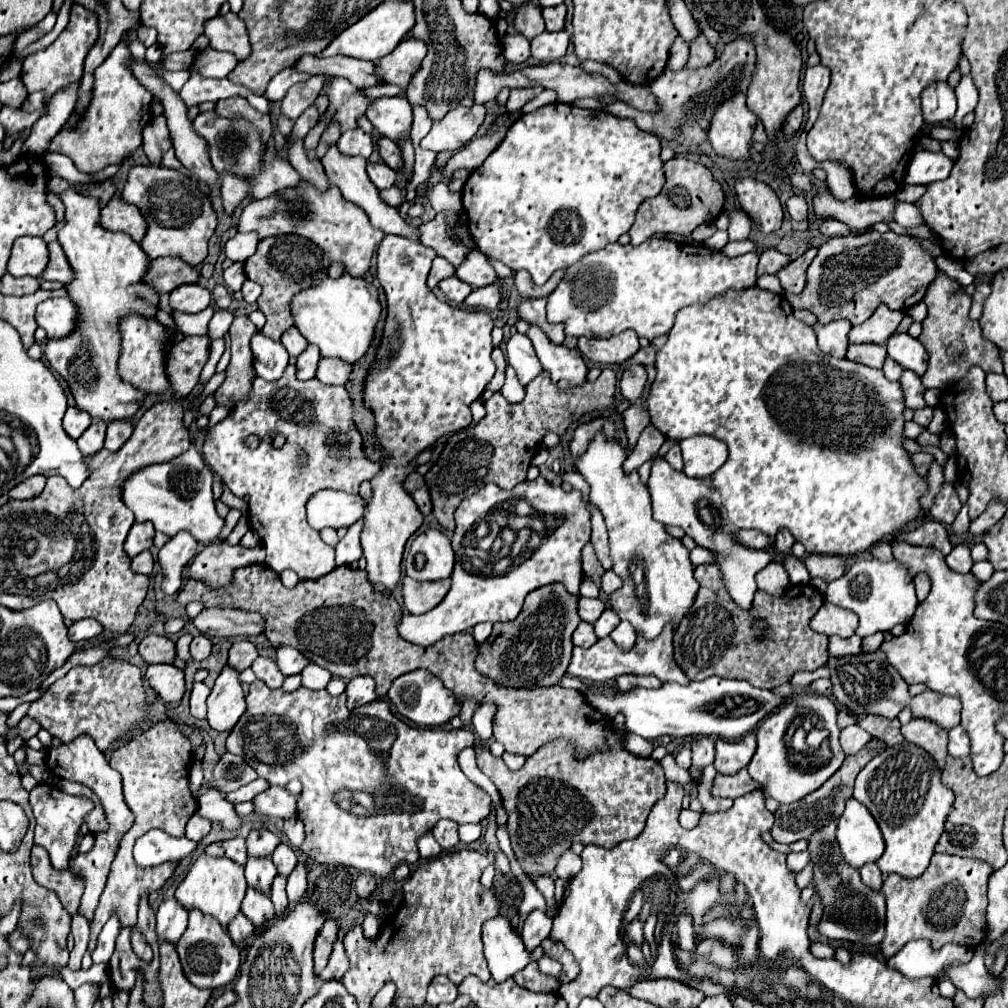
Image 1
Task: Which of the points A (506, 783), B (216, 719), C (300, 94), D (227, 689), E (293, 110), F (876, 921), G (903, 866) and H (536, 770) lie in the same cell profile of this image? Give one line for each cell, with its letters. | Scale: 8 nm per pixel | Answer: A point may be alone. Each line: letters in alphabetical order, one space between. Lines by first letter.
A H
B D
C E
F
G

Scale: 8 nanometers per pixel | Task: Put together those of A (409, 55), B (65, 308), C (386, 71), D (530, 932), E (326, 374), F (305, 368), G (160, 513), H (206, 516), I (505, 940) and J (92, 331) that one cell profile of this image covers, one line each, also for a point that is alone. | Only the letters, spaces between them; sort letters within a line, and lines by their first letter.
A C
B
D
E
F
G H
I
J

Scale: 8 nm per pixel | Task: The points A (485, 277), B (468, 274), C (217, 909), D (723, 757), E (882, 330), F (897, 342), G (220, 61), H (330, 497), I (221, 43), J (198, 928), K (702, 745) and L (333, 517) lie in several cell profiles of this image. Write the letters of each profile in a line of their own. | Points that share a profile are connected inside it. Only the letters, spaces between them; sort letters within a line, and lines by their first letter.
A B
C
D
E
F
G
H L
I
J
K

